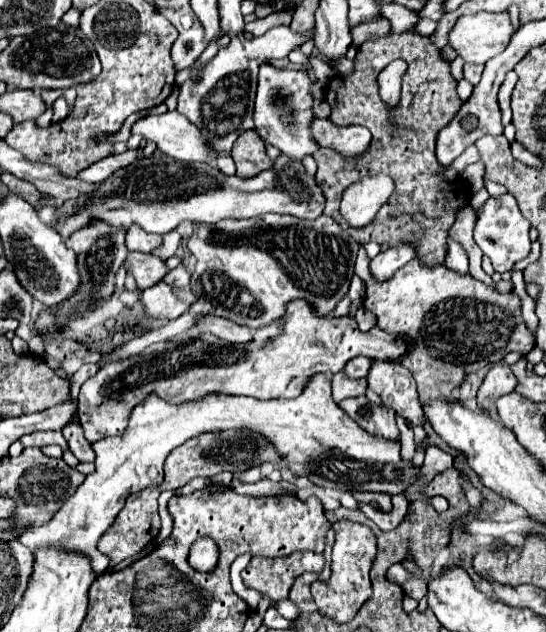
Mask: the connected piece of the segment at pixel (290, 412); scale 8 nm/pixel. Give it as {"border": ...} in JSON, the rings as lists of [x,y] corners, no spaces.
{"border":[[[313,375],[303,393],[295,399],[255,399],[255,397],[237,397],[237,395],[205,395],[203,399],[193,399],[191,403],[167,403],[167,399],[159,399],[159,395],[147,395],[143,403],[137,403],[131,409],[129,429],[125,429],[119,437],[105,437],[93,443],[93,451],[97,455],[95,459],[95,473],[87,475],[85,483],[75,491],[69,501],[55,513],[51,523],[35,529],[27,529],[21,533],[21,543],[29,547],[33,553],[37,553],[43,547],[55,547],[59,551],[67,553],[81,553],[87,555],[91,561],[91,569],[95,573],[103,573],[109,567],[109,561],[103,553],[97,551],[97,541],[101,535],[109,529],[109,523],[117,517],[117,513],[123,509],[123,503],[129,493],[141,491],[145,487],[155,487],[163,483],[163,463],[167,455],[185,443],[187,439],[207,433],[207,431],[227,431],[227,429],[249,429],[253,433],[263,435],[277,453],[289,463],[289,471],[295,475],[307,477],[311,483],[327,489],[341,489],[341,491],[381,491],[381,493],[401,493],[409,487],[409,479],[415,479],[417,471],[411,463],[403,463],[399,455],[399,441],[385,441],[381,437],[373,437],[367,431],[363,431],[331,397],[331,383],[325,375]]]}

